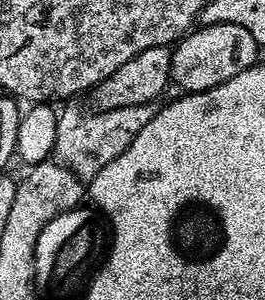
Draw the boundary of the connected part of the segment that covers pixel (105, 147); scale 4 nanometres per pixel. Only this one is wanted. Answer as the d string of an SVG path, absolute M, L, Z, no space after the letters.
M157 102L145 103L144 105L128 105L117 107L111 111L98 111L94 115L85 115L82 111L66 105L63 111L57 112L56 141L54 142L53 154L57 162L67 167L75 177L83 181L89 181L108 165L108 161L116 161L132 141L136 141L136 133L156 117L159 104Z

